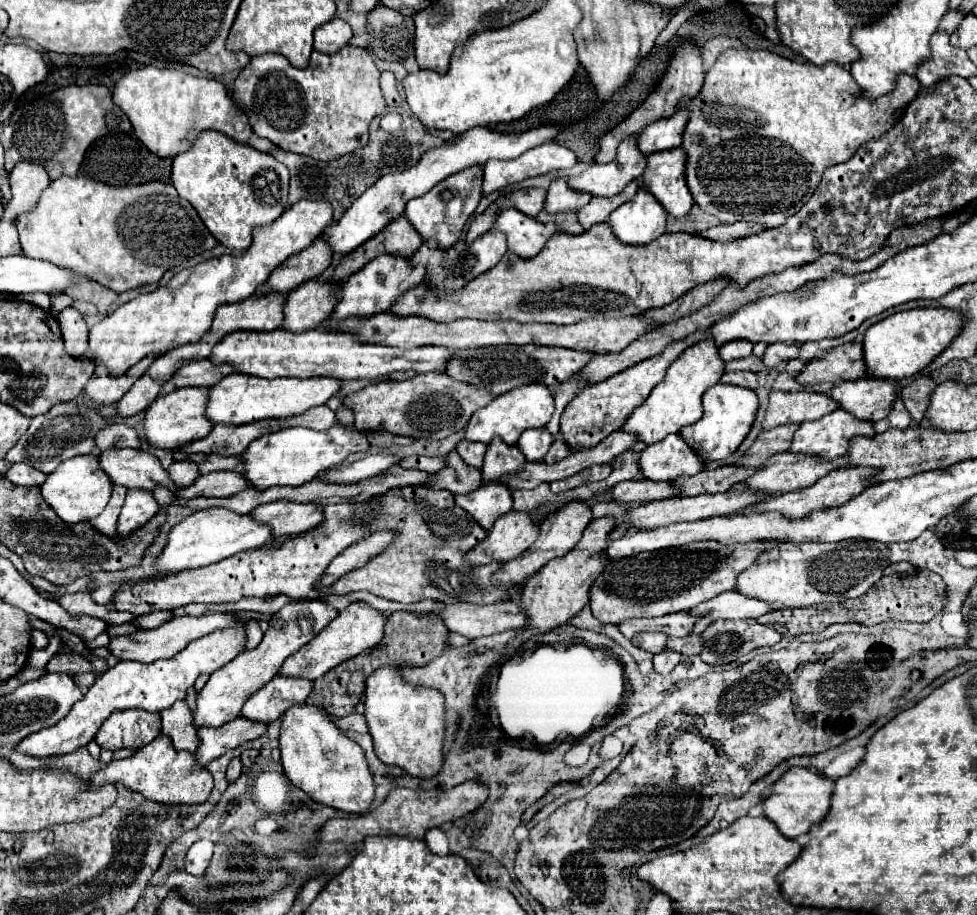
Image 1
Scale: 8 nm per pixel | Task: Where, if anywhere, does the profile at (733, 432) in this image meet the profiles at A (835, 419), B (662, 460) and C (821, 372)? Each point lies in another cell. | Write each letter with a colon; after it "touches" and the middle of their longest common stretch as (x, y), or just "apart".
A: apart
B: touches (691, 448)
C: apart

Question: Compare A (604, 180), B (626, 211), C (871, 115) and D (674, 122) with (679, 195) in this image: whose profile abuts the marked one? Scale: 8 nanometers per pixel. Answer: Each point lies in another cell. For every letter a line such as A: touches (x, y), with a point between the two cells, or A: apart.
A: touches (644, 168)
B: touches (655, 198)
C: touches (685, 175)
D: touches (663, 150)

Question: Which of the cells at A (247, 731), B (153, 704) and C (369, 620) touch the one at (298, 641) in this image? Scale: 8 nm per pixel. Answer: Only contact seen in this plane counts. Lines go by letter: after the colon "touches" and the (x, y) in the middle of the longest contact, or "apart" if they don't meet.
A: touches (221, 724)
B: touches (228, 663)
C: touches (306, 643)

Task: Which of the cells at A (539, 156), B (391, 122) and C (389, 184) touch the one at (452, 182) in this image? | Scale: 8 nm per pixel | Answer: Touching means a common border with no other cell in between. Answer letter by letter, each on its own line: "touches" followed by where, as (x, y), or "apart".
A: touches (482, 181)
B: apart
C: touches (439, 182)

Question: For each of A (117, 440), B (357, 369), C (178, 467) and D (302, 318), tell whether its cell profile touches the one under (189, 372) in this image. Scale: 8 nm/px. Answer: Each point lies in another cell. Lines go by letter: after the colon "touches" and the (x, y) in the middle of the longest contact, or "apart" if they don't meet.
A: apart
B: touches (222, 364)
C: apart
D: apart

